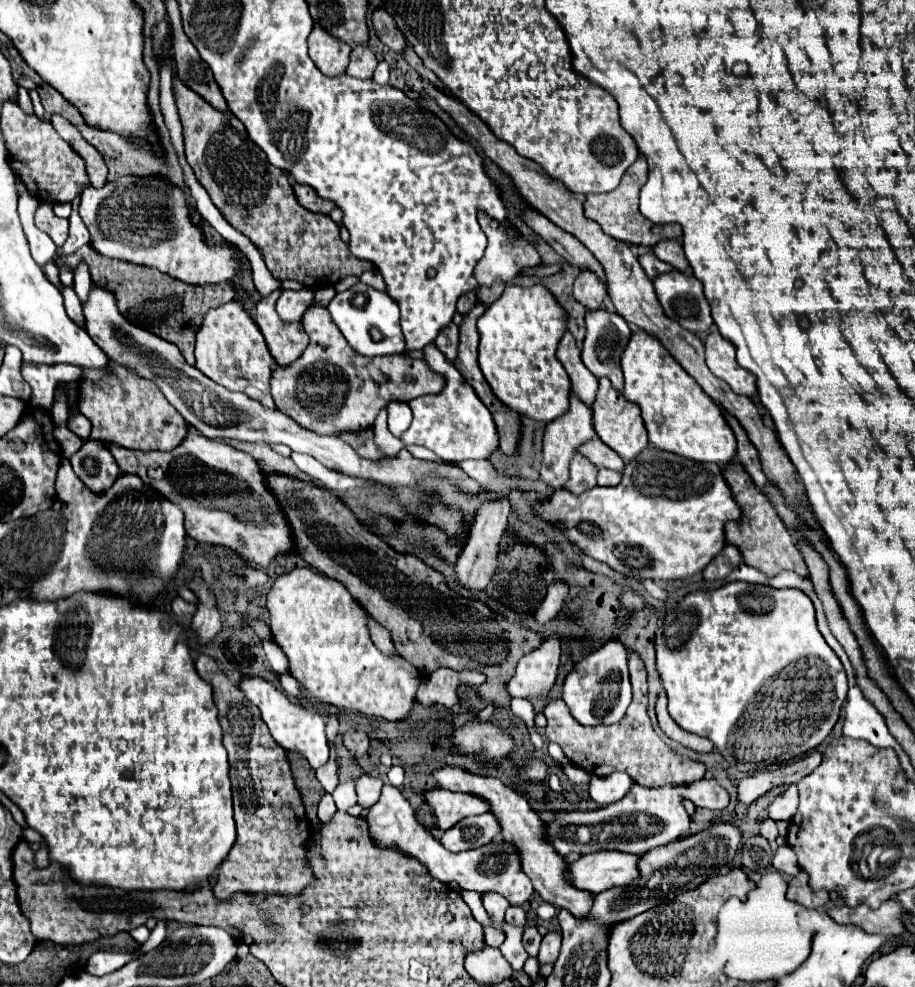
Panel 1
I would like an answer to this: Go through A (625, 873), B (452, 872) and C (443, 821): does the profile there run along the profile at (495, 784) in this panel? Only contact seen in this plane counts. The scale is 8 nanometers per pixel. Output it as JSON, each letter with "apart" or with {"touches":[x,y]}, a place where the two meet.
{"A":{"touches":[572,884]},"B":{"touches":[520,863]},"C":{"touches":[466,793]}}

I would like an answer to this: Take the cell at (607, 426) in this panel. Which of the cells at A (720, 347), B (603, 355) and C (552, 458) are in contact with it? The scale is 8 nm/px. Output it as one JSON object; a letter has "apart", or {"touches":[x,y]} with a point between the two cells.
{"A":"apart","B":{"touches":[611,383]},"C":{"touches":[592,423]}}

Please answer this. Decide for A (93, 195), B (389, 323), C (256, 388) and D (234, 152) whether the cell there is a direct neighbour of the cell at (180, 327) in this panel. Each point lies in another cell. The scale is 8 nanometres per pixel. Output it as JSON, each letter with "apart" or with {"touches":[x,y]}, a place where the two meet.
{"A":{"touches":[155,268]},"B":"apart","C":{"touches":[201,324]},"D":"apart"}

